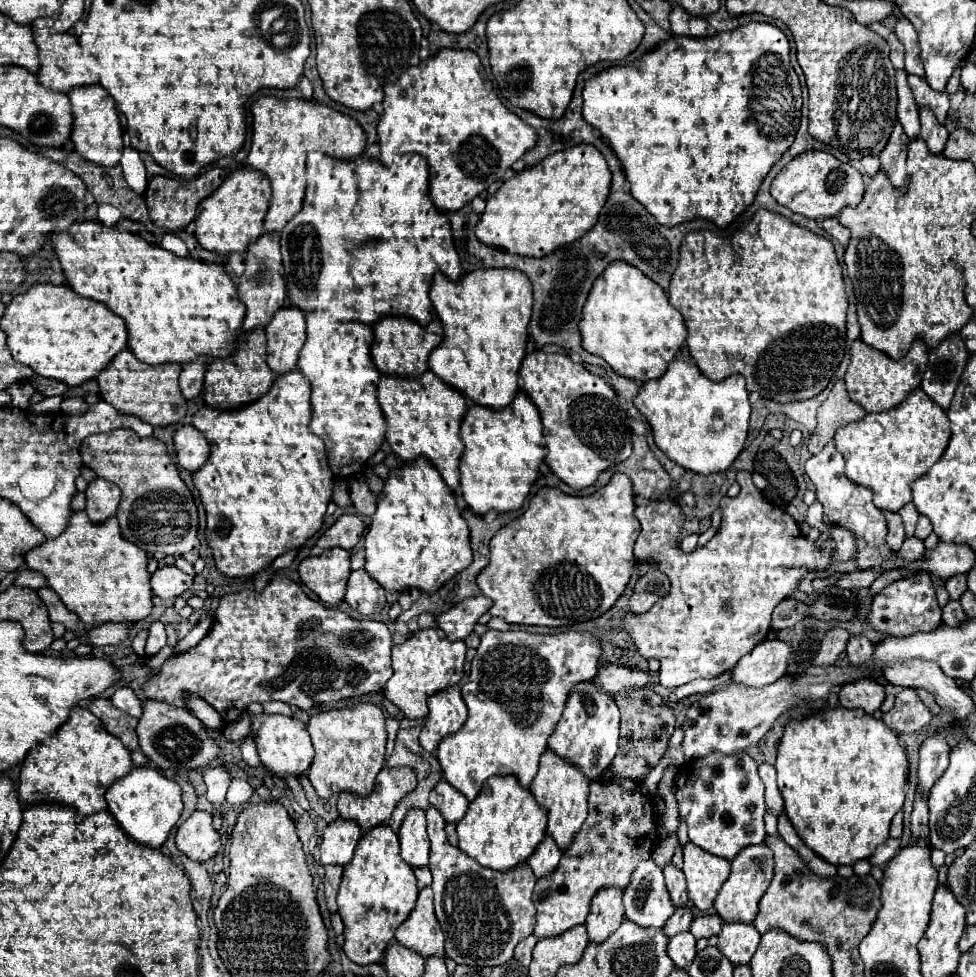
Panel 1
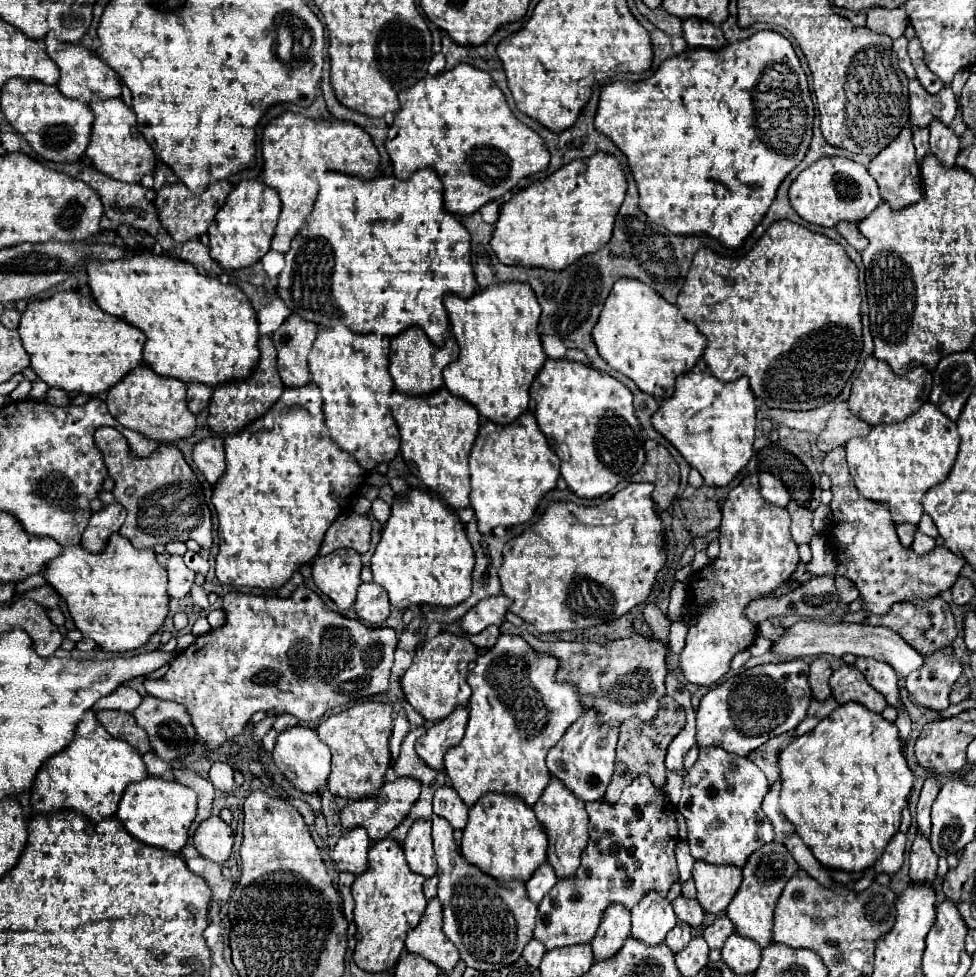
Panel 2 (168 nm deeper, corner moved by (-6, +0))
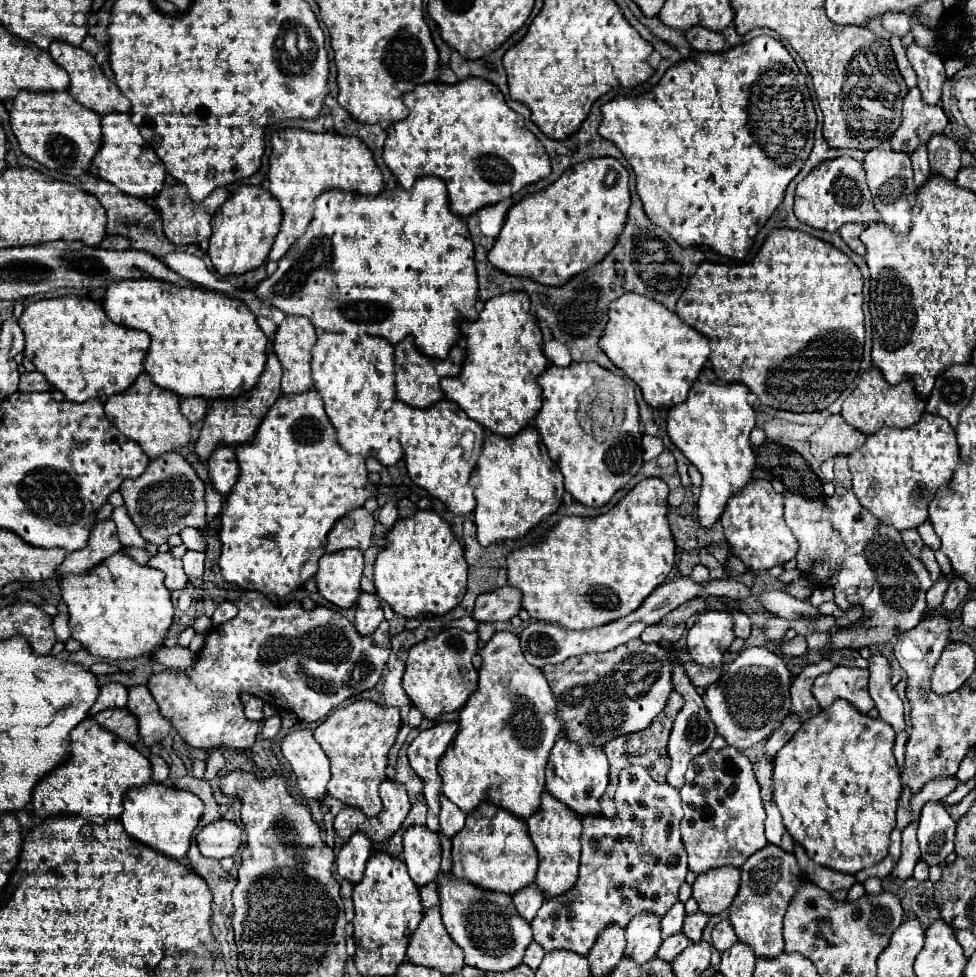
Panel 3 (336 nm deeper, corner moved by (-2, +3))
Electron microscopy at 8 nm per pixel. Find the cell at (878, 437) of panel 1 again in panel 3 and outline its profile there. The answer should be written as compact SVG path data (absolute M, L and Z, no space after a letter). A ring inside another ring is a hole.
M923 413L921 421L907 429L887 427L867 437L865 445L851 453L849 469L853 473L853 491L863 507L879 521L897 531L917 529L927 521L927 507L937 489L951 481L959 465L959 449L951 425L931 413Z

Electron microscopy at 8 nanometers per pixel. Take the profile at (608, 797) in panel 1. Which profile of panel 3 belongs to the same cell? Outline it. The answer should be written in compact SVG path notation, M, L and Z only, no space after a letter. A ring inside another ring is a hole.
M629 765L619 775L615 805L619 809L615 819L607 819L603 815L583 819L581 867L577 883L561 897L545 901L537 917L531 921L533 939L545 949L545 953L565 949L587 955L607 925L615 923L627 927L629 921L639 913L655 913L657 917L665 917L665 913L677 901L679 887L685 883L687 875L687 853L679 835L679 821L683 819L679 791L667 783L653 781L643 765Z

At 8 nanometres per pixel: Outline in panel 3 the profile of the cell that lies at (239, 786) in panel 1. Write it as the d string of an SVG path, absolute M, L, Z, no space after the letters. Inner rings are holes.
M219 751L209 753L209 757L205 759L205 775L203 775L203 779L209 781L209 779L217 777L219 771L223 769L223 763L225 763L225 759L223 759L223 755Z

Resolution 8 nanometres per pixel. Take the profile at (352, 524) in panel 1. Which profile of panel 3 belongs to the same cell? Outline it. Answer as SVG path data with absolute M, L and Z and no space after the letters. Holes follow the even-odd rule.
M355 509L341 517L327 537L327 553L335 553L341 549L361 549L367 551L371 547L375 519L365 509Z

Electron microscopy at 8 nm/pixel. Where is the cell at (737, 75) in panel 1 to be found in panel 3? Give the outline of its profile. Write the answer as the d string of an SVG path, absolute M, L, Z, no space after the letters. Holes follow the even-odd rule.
M767 35L755 37L749 43L737 45L725 53L695 53L693 51L689 59L673 65L663 75L661 83L653 87L651 93L645 93L643 97L633 97L633 99L613 99L601 107L601 115L603 115L603 121L599 125L599 135L613 141L619 147L619 151L625 155L629 165L633 167L635 179L637 179L637 193L643 201L643 209L647 217L651 219L651 223L665 229L673 237L675 243L683 245L683 249L693 247L693 245L707 245L719 255L725 255L735 261L737 259L741 261L749 253L759 229L771 219L775 209L781 205L787 185L801 171L801 167L805 165L813 149L813 135L815 135L815 125L817 125L817 115L813 109L811 93L805 83L805 75L799 71L789 51L777 39L767 37Z

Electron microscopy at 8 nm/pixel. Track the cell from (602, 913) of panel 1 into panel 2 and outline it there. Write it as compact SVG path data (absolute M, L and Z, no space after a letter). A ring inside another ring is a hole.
M611 904L603 914L599 930L591 940L595 960L611 958L625 942L631 932L631 916L623 904Z

